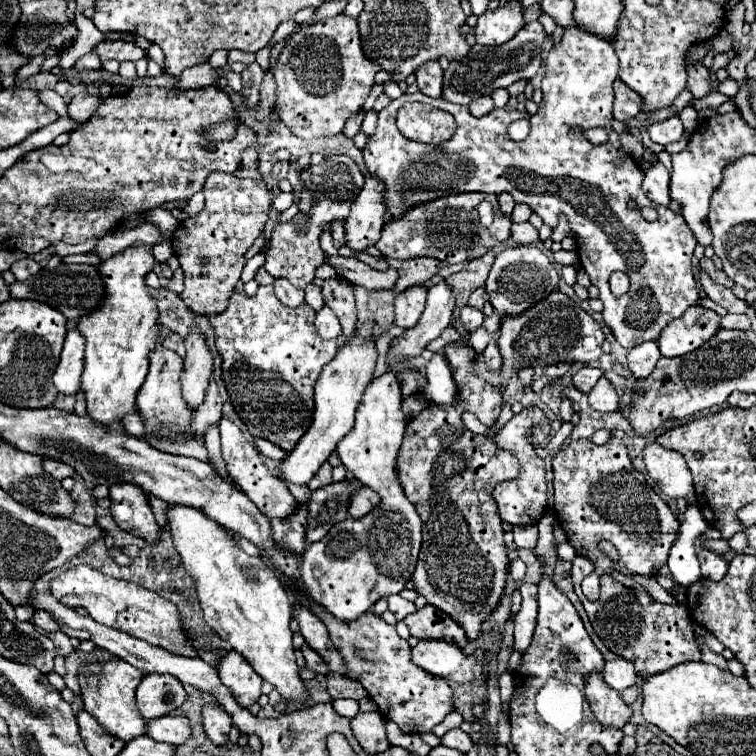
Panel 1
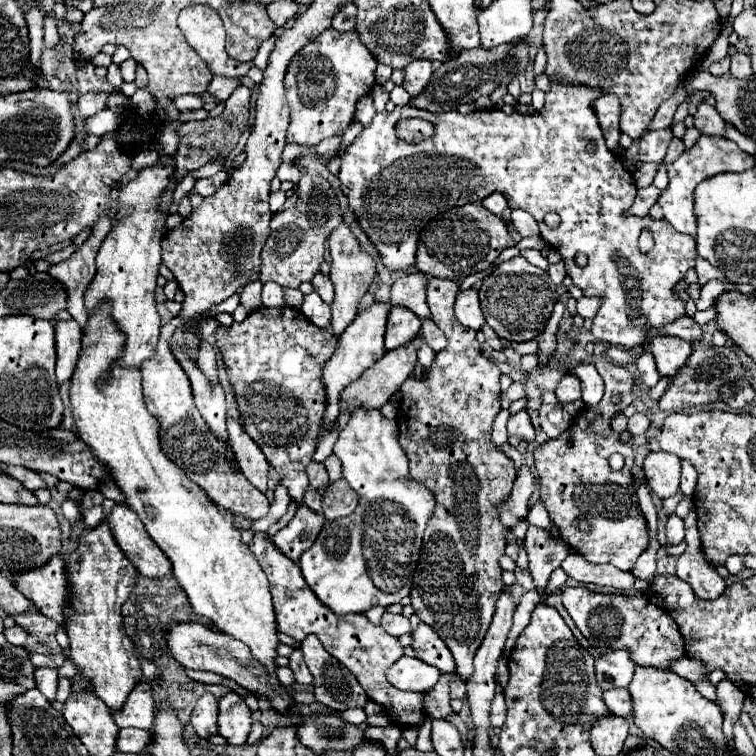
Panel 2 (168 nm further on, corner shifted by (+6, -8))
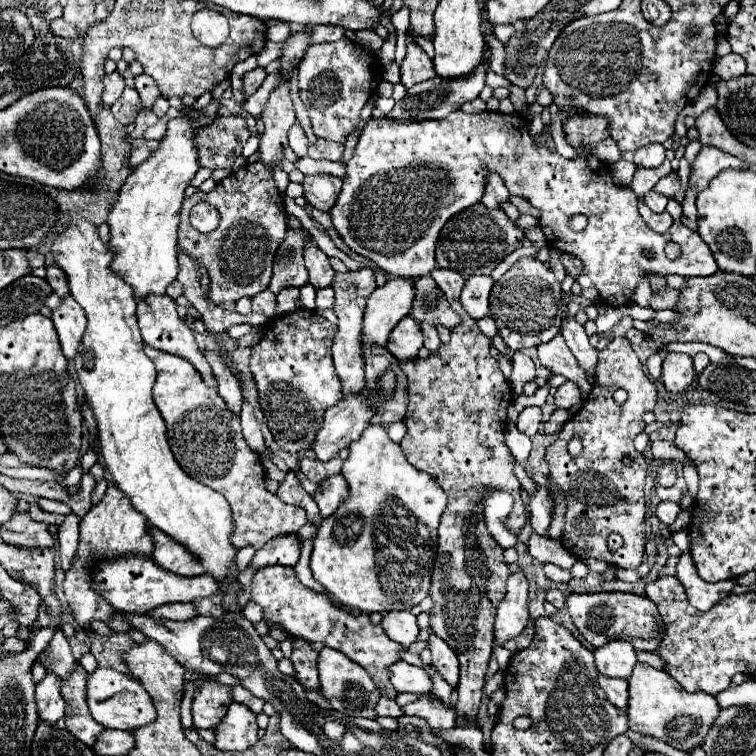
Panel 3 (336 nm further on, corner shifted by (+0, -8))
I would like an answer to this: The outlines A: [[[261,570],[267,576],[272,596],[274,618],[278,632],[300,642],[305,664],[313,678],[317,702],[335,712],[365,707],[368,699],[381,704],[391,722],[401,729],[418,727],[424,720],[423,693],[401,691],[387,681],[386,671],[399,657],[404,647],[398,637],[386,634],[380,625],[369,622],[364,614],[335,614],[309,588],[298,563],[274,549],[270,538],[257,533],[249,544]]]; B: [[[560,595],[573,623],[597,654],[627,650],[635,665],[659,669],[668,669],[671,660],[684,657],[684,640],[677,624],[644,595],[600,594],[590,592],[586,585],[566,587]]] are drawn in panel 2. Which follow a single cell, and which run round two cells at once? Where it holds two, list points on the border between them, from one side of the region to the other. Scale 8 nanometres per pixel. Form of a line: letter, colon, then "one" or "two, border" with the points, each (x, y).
A: two, border (300, 642), (307, 635), (312, 634), (327, 651), (350, 671), (368, 698)
B: one

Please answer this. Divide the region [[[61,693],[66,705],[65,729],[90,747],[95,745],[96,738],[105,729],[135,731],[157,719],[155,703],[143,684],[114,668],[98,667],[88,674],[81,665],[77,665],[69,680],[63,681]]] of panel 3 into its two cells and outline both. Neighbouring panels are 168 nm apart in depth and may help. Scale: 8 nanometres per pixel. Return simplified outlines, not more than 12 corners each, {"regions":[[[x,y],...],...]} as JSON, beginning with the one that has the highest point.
{"regions":[[[88,673],[63,681],[65,729],[93,747],[105,726],[88,710]],[[114,668],[88,674],[87,703],[105,729],[157,719],[143,684]]]}

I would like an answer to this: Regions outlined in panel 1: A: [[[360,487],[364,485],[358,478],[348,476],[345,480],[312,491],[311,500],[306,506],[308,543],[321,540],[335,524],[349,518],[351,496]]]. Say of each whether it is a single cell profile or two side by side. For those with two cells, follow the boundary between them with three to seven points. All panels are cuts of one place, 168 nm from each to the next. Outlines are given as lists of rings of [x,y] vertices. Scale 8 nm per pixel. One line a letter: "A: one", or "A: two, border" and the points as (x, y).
A: one

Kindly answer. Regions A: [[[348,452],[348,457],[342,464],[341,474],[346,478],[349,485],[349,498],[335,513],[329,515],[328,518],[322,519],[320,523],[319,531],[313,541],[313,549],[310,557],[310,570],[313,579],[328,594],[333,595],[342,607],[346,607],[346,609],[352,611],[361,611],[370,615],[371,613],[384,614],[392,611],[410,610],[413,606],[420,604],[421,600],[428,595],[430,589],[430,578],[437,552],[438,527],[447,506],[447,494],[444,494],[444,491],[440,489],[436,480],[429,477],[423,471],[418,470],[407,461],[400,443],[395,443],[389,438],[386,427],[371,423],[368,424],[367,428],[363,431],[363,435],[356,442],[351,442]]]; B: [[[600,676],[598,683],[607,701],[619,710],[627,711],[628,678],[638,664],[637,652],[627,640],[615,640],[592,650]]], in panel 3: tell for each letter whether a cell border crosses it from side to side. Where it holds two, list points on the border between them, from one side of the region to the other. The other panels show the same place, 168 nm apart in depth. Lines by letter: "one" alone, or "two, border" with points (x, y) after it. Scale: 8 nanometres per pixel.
A: one
B: two, border (600, 675), (605, 674), (609, 677), (621, 677), (627, 680)

